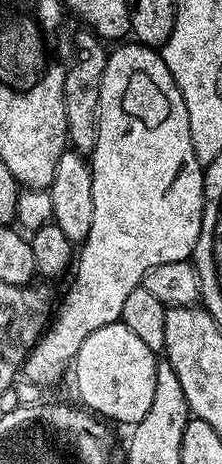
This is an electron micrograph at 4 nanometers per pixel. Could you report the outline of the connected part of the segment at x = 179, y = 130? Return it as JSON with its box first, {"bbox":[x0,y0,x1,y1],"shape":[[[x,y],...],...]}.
{"bbox":[20,41,204,387],"shape":[[[126,41],[109,52],[104,65],[104,77],[100,81],[100,101],[98,102],[98,132],[96,133],[96,149],[89,155],[88,162],[92,173],[92,229],[88,229],[88,237],[82,244],[76,255],[76,266],[73,268],[74,284],[70,292],[62,299],[62,304],[57,304],[52,315],[52,322],[43,331],[30,356],[26,358],[20,372],[21,378],[27,379],[34,387],[50,387],[65,371],[68,365],[73,364],[78,355],[80,345],[96,333],[96,329],[104,329],[104,325],[112,325],[122,318],[124,301],[132,289],[142,286],[142,278],[146,271],[154,266],[167,265],[169,262],[184,262],[189,260],[194,253],[194,246],[200,237],[200,225],[202,224],[202,210],[204,209],[204,167],[199,163],[196,153],[192,149],[192,137],[190,136],[190,122],[188,121],[188,109],[184,105],[184,97],[172,77],[166,62],[155,48],[146,47],[137,41]]]}

